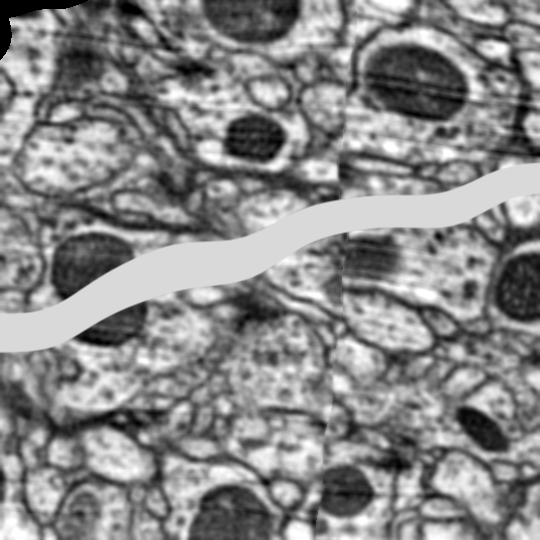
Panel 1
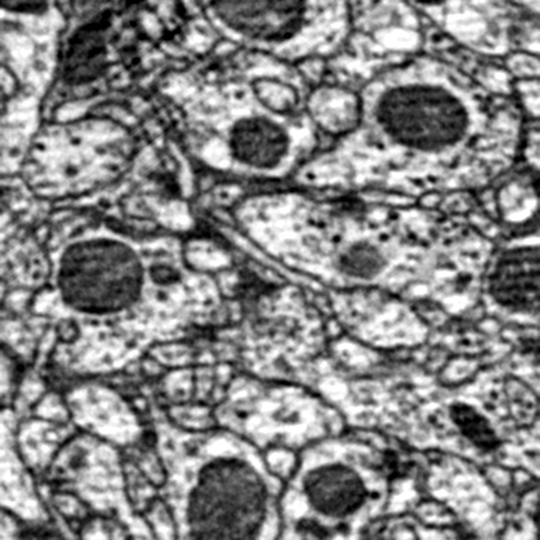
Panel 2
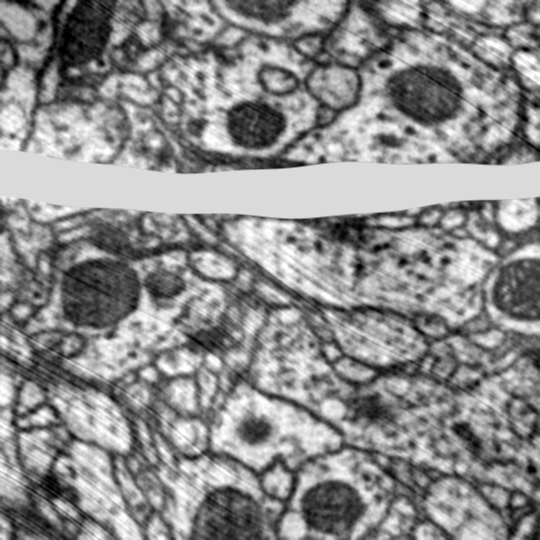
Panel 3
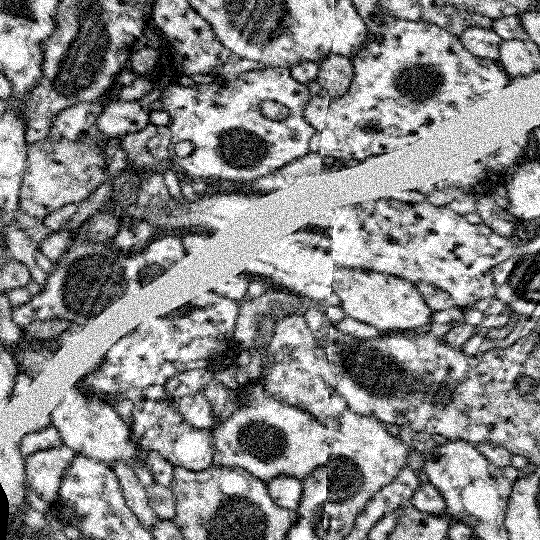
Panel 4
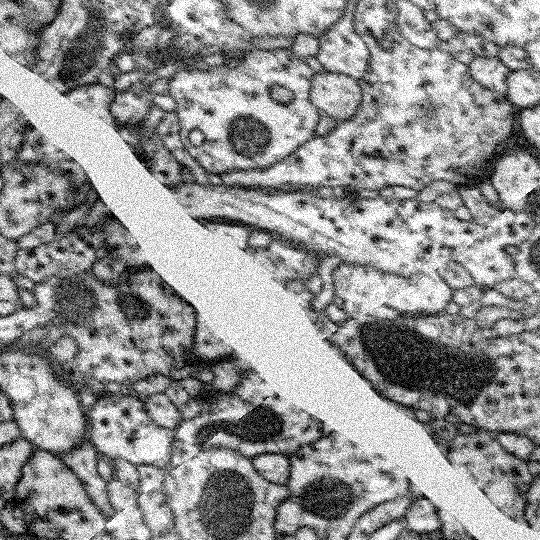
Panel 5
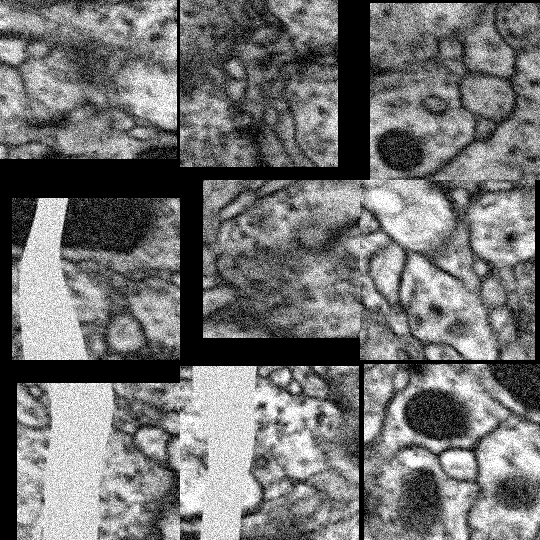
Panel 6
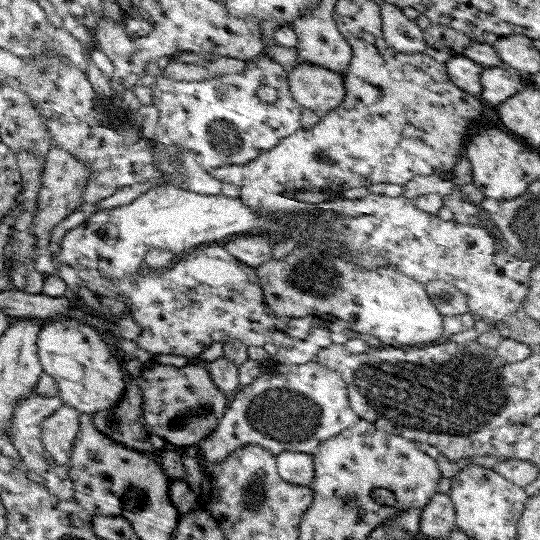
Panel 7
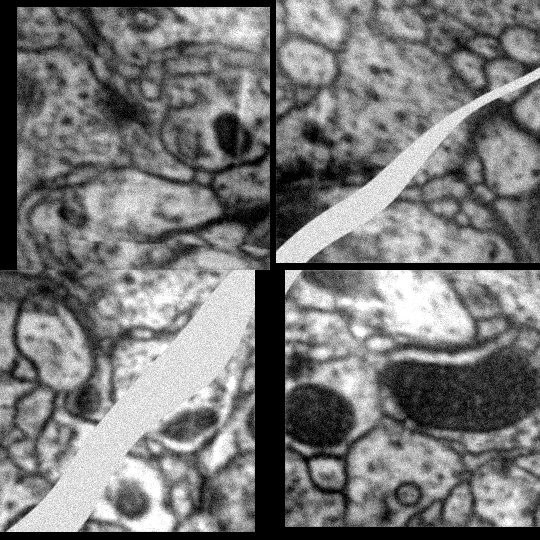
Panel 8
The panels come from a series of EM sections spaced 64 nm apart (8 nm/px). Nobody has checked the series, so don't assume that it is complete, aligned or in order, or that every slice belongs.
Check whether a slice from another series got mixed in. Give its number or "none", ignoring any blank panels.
none

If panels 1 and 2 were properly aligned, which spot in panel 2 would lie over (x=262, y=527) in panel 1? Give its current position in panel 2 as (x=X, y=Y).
(x=260, y=499)

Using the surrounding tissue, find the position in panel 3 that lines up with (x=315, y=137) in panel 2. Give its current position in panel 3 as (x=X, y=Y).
(x=315, y=116)

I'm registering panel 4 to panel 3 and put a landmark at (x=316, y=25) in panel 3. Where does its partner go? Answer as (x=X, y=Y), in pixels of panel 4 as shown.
(x=314, y=57)

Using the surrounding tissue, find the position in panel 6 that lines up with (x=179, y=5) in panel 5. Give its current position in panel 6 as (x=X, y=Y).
(x=288, y=7)

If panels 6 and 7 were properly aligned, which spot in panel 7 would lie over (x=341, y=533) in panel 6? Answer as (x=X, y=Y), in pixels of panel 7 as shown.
(x=520, y=374)

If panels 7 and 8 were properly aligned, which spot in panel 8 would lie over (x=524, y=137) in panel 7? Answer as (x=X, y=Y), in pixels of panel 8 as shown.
(x=536, y=135)

